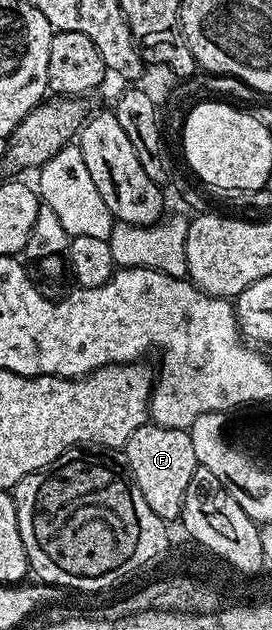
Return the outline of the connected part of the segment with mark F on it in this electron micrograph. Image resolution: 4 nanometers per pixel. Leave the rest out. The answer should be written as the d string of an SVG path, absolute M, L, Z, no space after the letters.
M147 423L132 431L124 446L125 453L129 476L140 487L148 507L152 507L162 521L177 522L182 515L182 500L188 483L192 483L192 475L200 468L189 432Z

